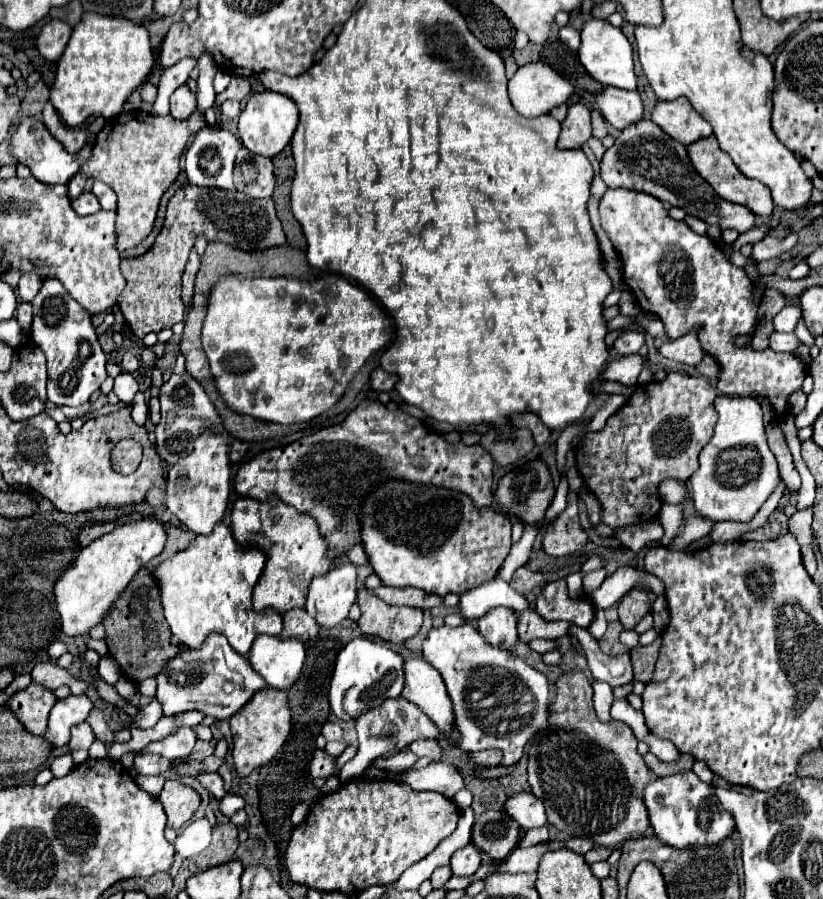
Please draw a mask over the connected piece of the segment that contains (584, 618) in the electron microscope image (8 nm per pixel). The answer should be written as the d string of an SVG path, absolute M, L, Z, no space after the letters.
M558 579L548 583L538 599L536 599L536 611L540 613L542 619L546 619L548 611L548 621L570 621L578 627L588 627L590 621L594 619L594 605L590 603L588 597L572 601L568 597L566 581Z

